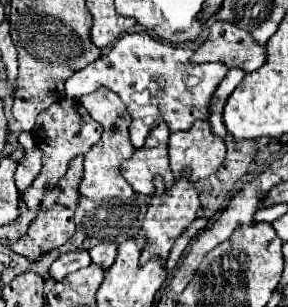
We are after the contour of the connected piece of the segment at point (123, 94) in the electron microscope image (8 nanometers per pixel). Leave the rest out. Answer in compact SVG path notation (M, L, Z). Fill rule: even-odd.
M134 32L122 36L104 56L96 62L72 74L66 80L66 96L78 100L84 94L94 92L94 86L110 86L122 102L126 104L132 124L130 124L130 140L134 148L142 148L150 130L160 122L168 122L172 132L190 130L194 120L206 120L210 114L210 98L218 88L218 82L226 76L228 68L218 64L192 64L178 62L176 48L162 44L148 36L148 32Z

